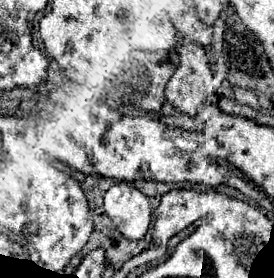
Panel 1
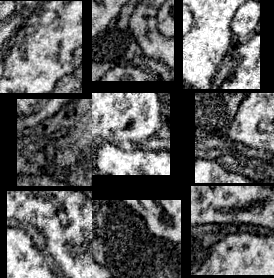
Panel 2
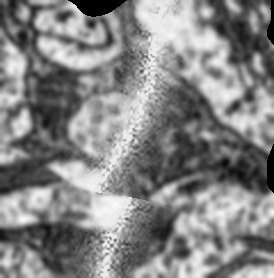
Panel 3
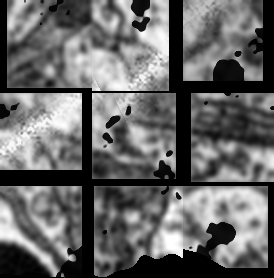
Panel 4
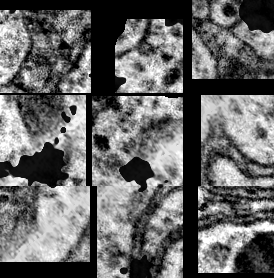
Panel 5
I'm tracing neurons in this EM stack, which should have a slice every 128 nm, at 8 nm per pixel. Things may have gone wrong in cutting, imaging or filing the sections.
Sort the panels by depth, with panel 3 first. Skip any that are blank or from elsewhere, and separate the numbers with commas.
3, 2, 4, 1, 5

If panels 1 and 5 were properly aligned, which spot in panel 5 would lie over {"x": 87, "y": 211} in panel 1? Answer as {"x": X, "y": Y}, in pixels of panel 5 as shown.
{"x": 248, "y": 147}

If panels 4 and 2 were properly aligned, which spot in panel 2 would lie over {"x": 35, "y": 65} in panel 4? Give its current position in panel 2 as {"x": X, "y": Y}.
{"x": 77, "y": 117}

